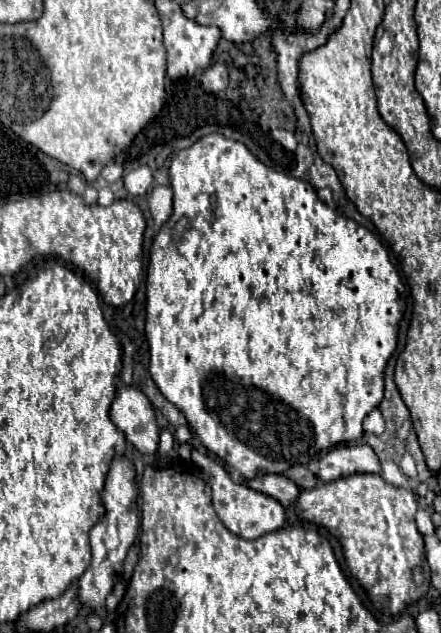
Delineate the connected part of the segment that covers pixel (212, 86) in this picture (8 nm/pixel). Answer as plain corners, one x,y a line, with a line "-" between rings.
215,62
211,64
207,70
203,70
201,74
201,84
207,92
221,92
227,88
227,80
229,80
229,74
227,74
227,66
223,62

